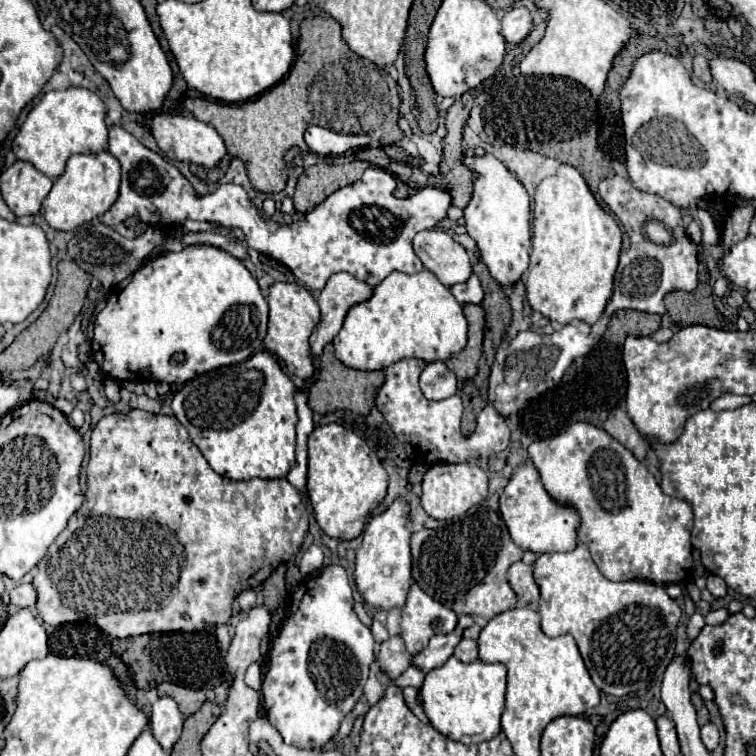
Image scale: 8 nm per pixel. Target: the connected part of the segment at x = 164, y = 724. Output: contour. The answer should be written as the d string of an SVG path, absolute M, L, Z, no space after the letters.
M168 696L158 698L152 704L150 720L152 720L152 732L156 740L162 744L164 750L170 750L174 742L180 738L182 724L184 724L184 716L180 714L178 704Z

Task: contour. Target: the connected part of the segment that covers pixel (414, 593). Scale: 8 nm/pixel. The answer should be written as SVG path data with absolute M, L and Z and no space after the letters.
M412 582L400 622L400 636L404 638L410 654L424 650L432 636L450 634L456 624L458 616L454 614L454 610L442 606L440 602L430 598L416 582Z

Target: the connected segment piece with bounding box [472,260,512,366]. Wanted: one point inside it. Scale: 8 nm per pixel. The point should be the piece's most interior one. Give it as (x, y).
(495, 304)

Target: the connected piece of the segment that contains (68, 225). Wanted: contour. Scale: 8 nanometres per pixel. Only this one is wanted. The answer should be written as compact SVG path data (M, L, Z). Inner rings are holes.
M108 152L74 154L66 162L66 172L54 182L50 194L42 202L46 222L56 230L72 230L92 218L104 214L118 198L120 162Z

